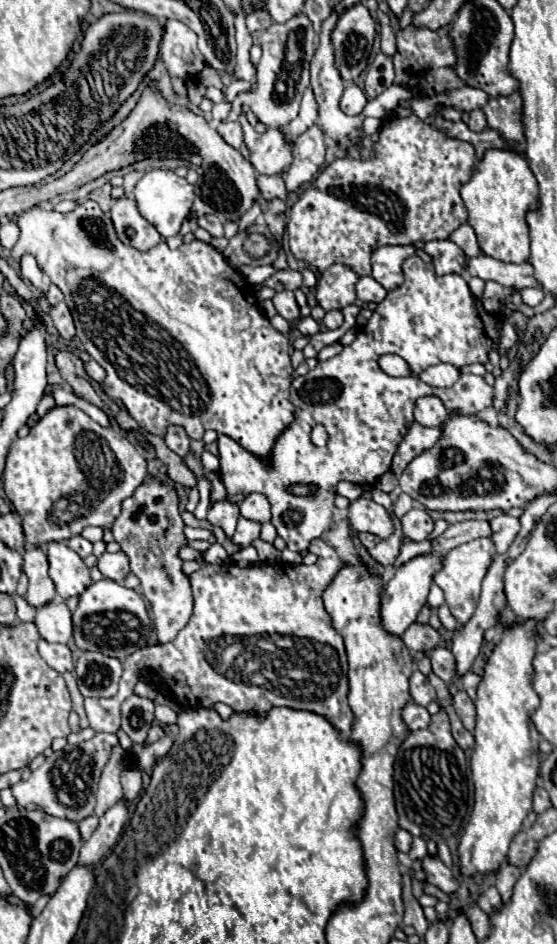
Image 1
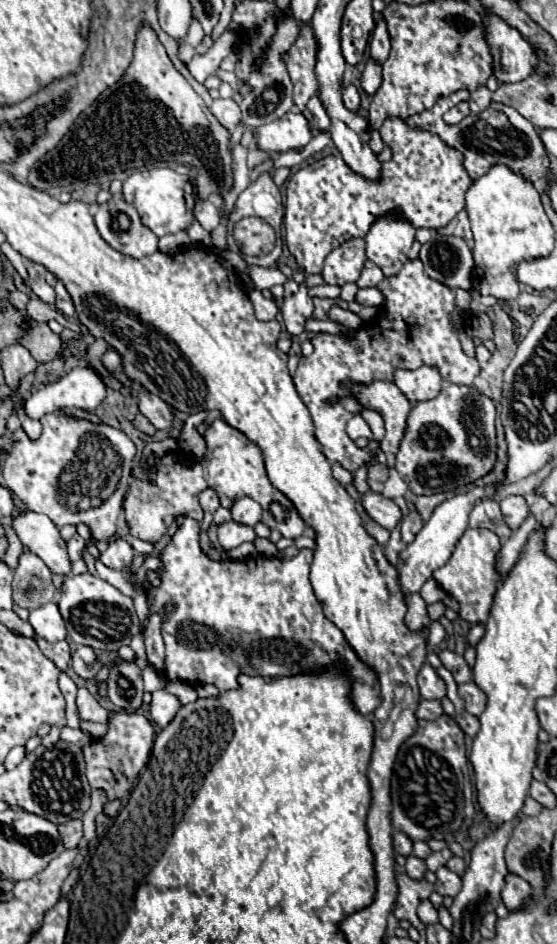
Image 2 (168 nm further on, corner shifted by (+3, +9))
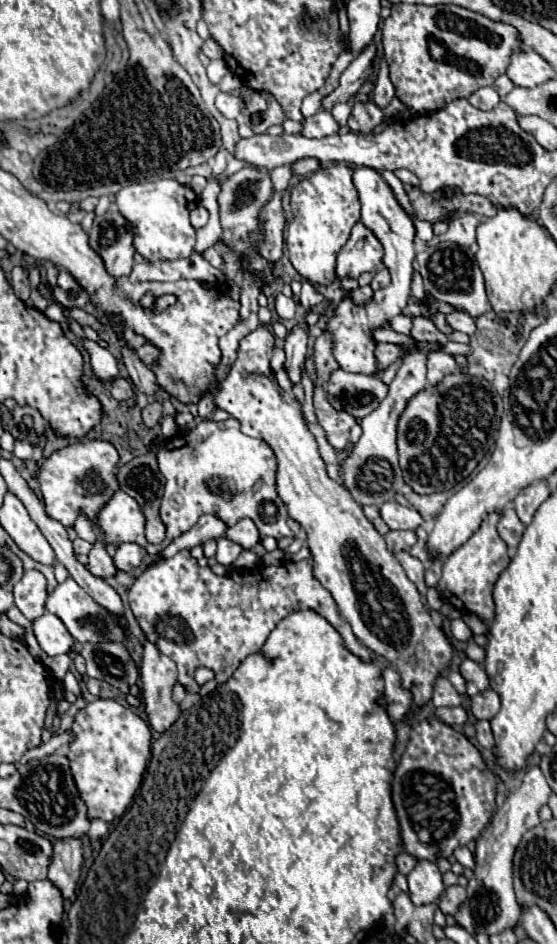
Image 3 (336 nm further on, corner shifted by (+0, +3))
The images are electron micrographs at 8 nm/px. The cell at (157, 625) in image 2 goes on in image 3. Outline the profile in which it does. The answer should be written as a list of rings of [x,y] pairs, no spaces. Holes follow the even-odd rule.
[[[145,641],[143,649],[143,705],[149,715],[149,725],[155,731],[163,733],[177,721],[181,713],[179,705],[175,705],[171,699],[173,685],[177,683],[177,669],[175,663],[167,655],[159,653],[159,649],[151,641]]]

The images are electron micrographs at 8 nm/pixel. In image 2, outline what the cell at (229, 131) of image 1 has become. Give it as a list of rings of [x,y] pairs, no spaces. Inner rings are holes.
[[[214,99],[212,105],[210,105],[210,111],[212,115],[228,129],[228,131],[234,131],[236,125],[240,123],[240,107],[236,105],[234,99]]]

